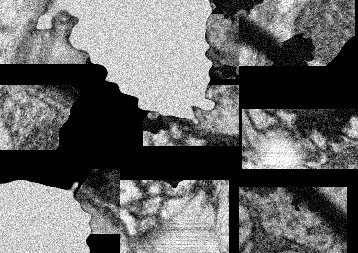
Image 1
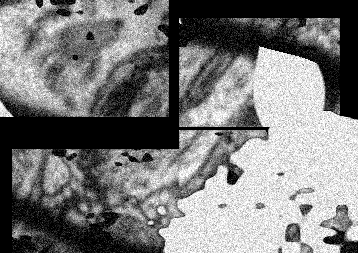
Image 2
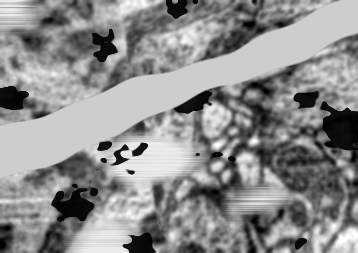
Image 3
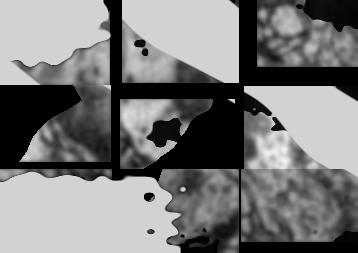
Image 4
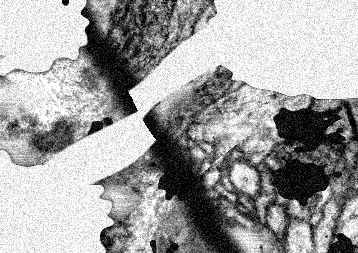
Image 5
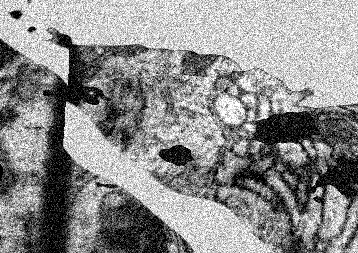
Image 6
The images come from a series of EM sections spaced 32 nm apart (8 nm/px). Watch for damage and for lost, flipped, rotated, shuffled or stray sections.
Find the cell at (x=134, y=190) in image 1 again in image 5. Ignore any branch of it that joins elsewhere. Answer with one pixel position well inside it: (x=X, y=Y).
(x=244, y=176)

